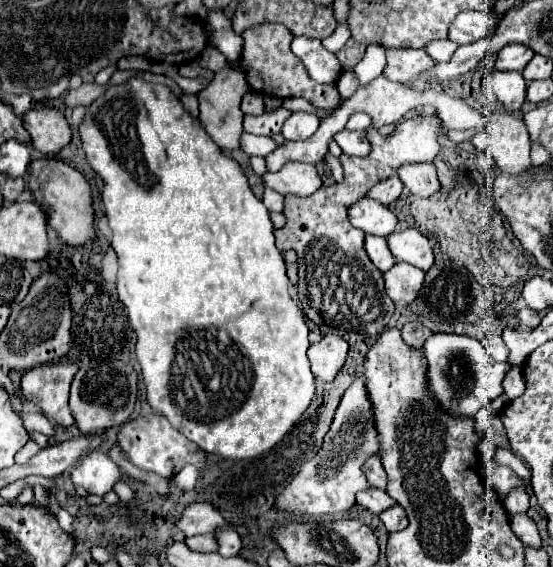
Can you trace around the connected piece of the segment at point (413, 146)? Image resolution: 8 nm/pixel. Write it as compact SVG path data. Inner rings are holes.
M437 114L415 116L397 124L391 136L381 136L377 130L369 128L367 138L371 142L371 152L363 158L341 156L345 170L345 180L333 184L331 188L319 188L307 198L285 196L283 214L287 218L285 226L275 230L277 248L293 248L299 256L299 290L307 290L309 300L301 300L307 318L313 324L327 324L347 332L359 332L365 336L379 336L389 324L395 304L383 288L383 272L373 266L363 250L365 234L353 228L347 220L347 210L353 202L363 198L377 182L387 180L397 174L397 168L411 162L433 162L441 152L439 138L443 134L443 122ZM347 268L347 300L333 300L333 278L341 278L341 270Z

